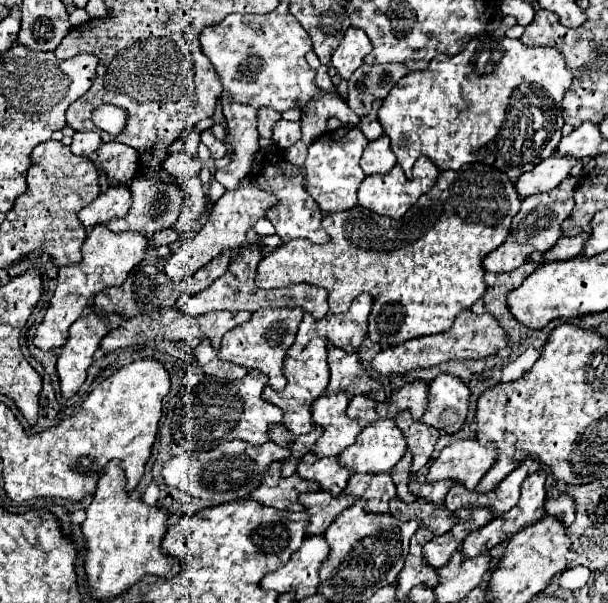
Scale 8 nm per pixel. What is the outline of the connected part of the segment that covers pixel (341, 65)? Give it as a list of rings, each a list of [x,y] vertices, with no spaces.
[[[349,27],[349,31],[345,33],[343,41],[339,43],[339,47],[333,53],[333,67],[339,71],[339,75],[343,79],[349,79],[351,73],[363,65],[365,55],[371,51],[371,43],[369,37],[365,35],[365,31]]]

